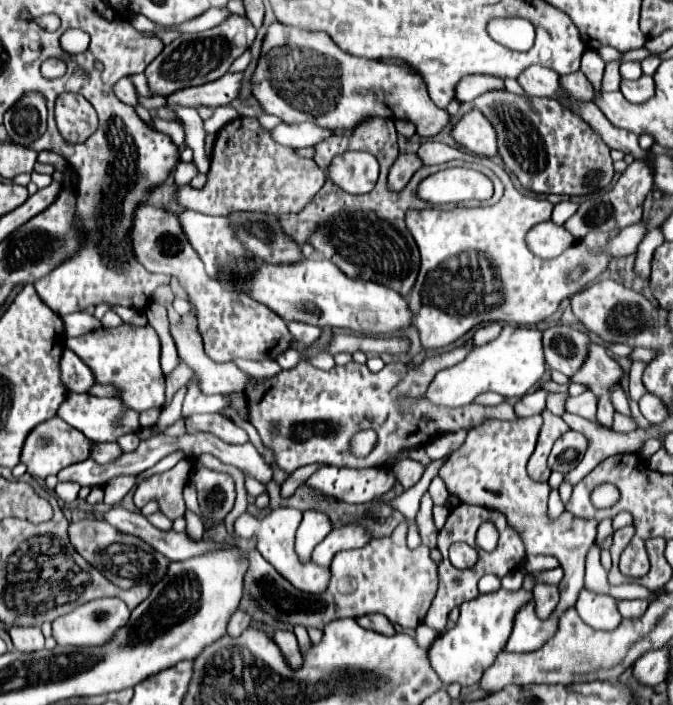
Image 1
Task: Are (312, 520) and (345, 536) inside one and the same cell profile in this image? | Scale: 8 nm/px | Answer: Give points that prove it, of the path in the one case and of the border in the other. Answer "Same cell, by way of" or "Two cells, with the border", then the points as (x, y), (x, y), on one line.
Two cells, with the border (312, 558), (314, 548), (334, 528)

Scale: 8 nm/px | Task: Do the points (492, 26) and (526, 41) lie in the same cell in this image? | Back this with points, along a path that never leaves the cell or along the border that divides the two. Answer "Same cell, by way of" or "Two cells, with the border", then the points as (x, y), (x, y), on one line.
Same cell, by way of (509, 33)

